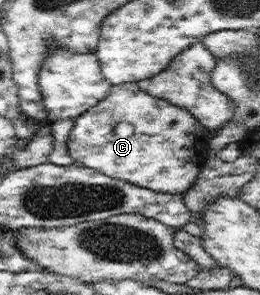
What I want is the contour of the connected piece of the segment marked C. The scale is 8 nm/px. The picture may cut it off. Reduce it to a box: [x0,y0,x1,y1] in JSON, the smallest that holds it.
[67,83,210,194]

